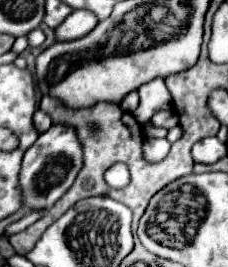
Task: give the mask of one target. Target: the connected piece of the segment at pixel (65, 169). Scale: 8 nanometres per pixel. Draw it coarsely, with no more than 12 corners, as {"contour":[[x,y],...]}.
{"contour":[[72,126],[26,150],[22,206],[48,210],[74,184],[82,150]]}

